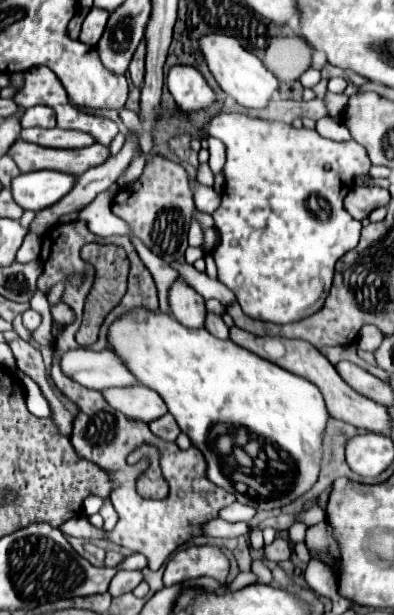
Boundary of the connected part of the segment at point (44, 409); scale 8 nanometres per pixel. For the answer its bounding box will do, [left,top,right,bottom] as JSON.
[20,374,50,418]

